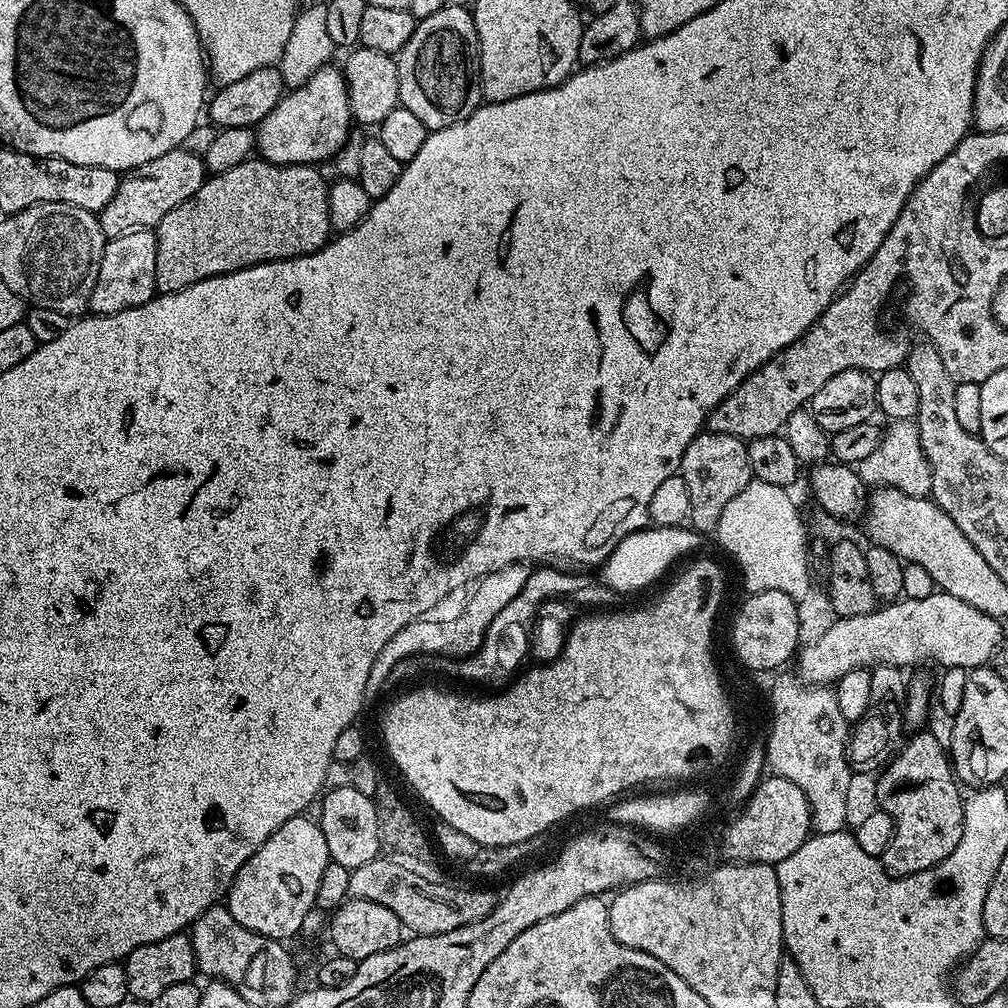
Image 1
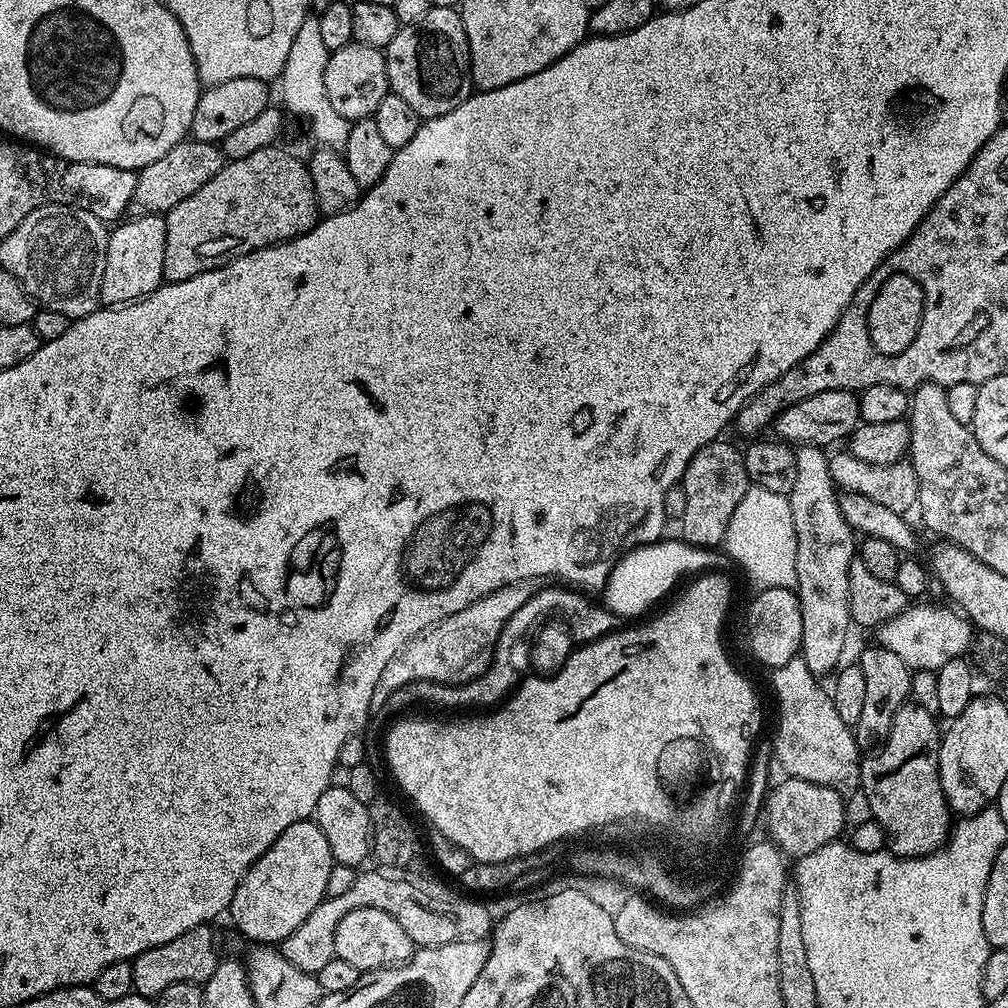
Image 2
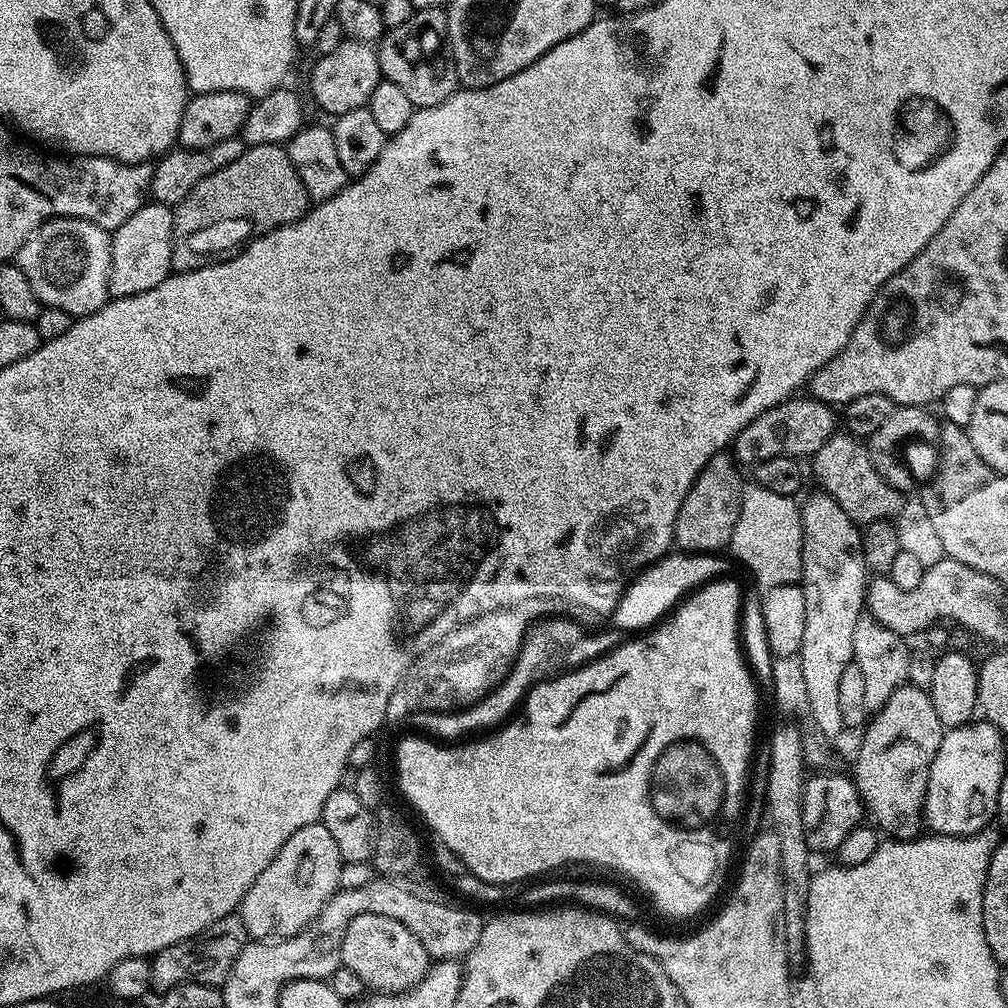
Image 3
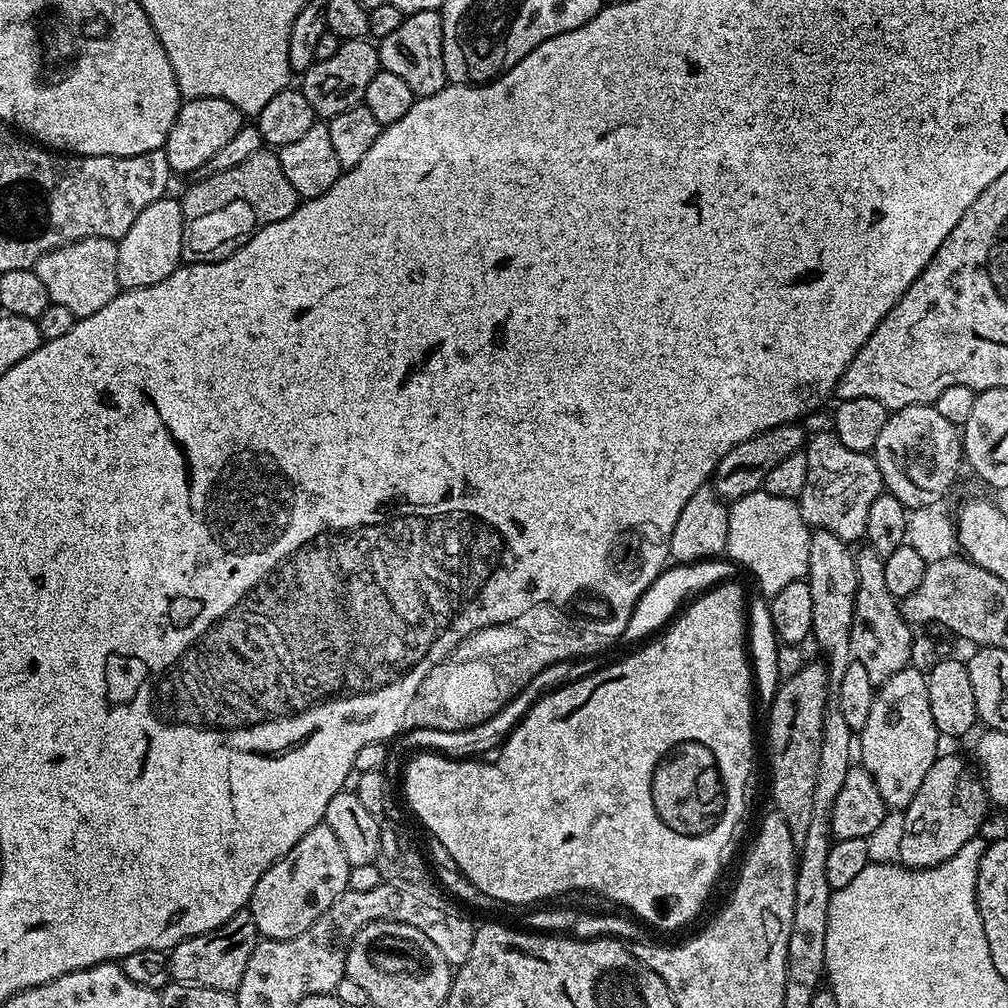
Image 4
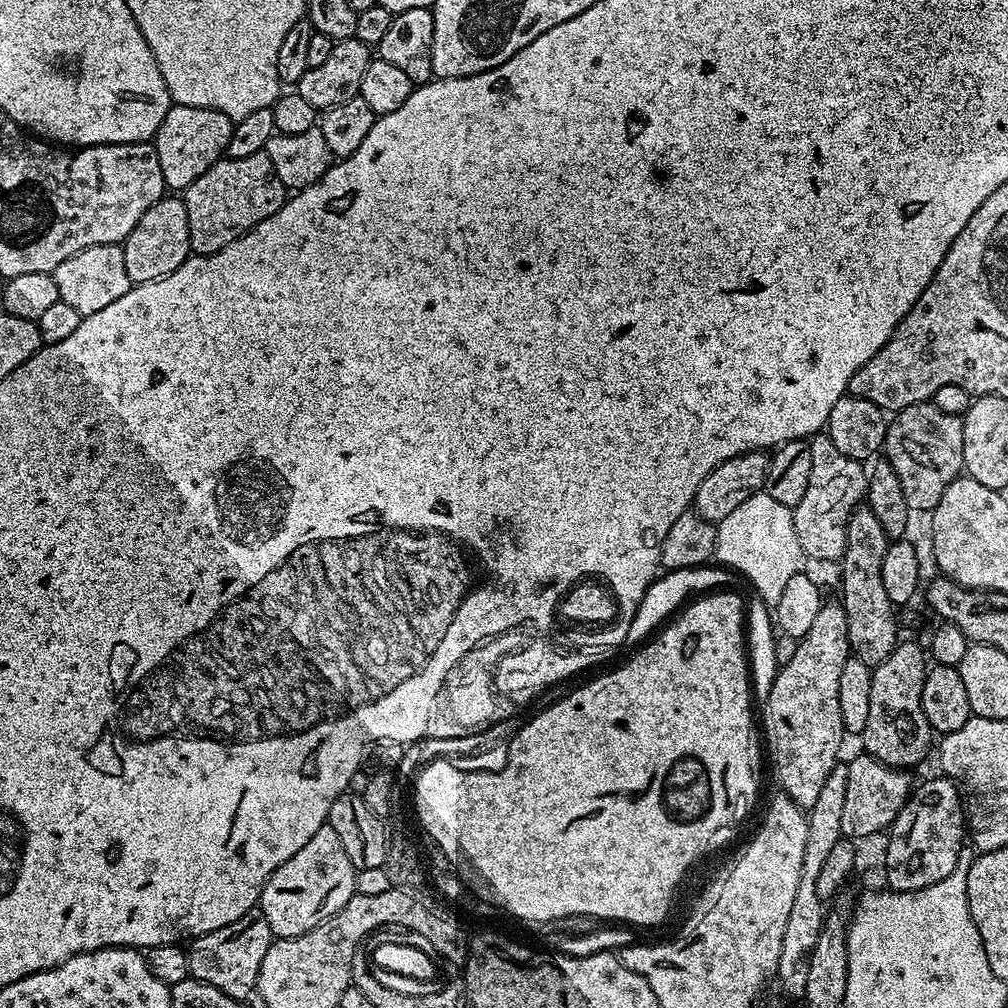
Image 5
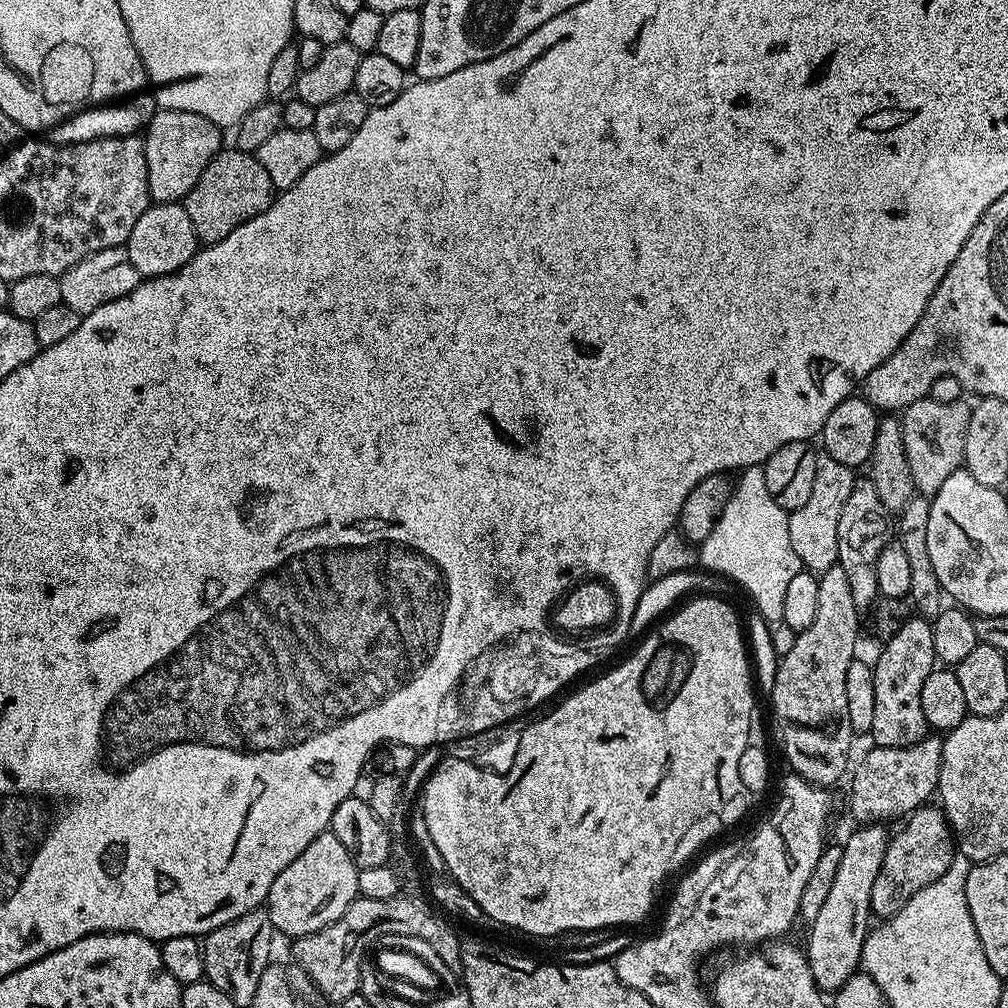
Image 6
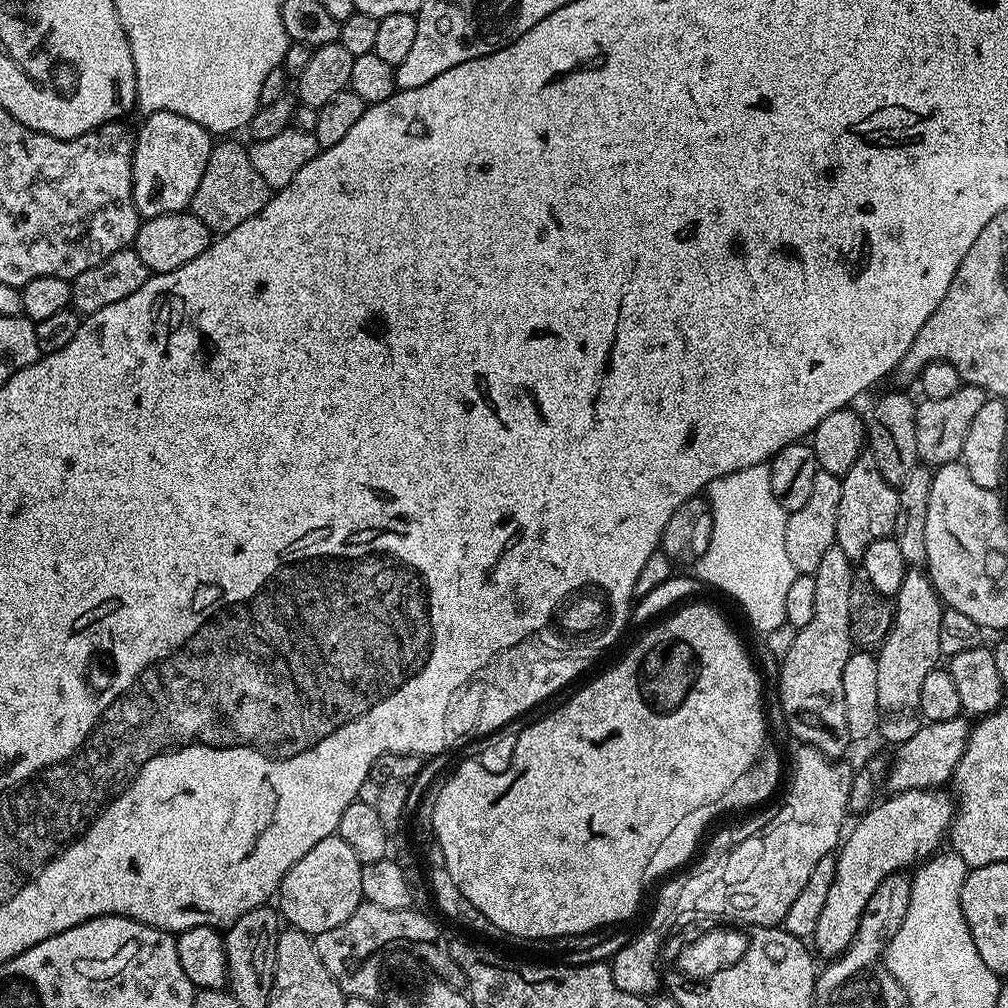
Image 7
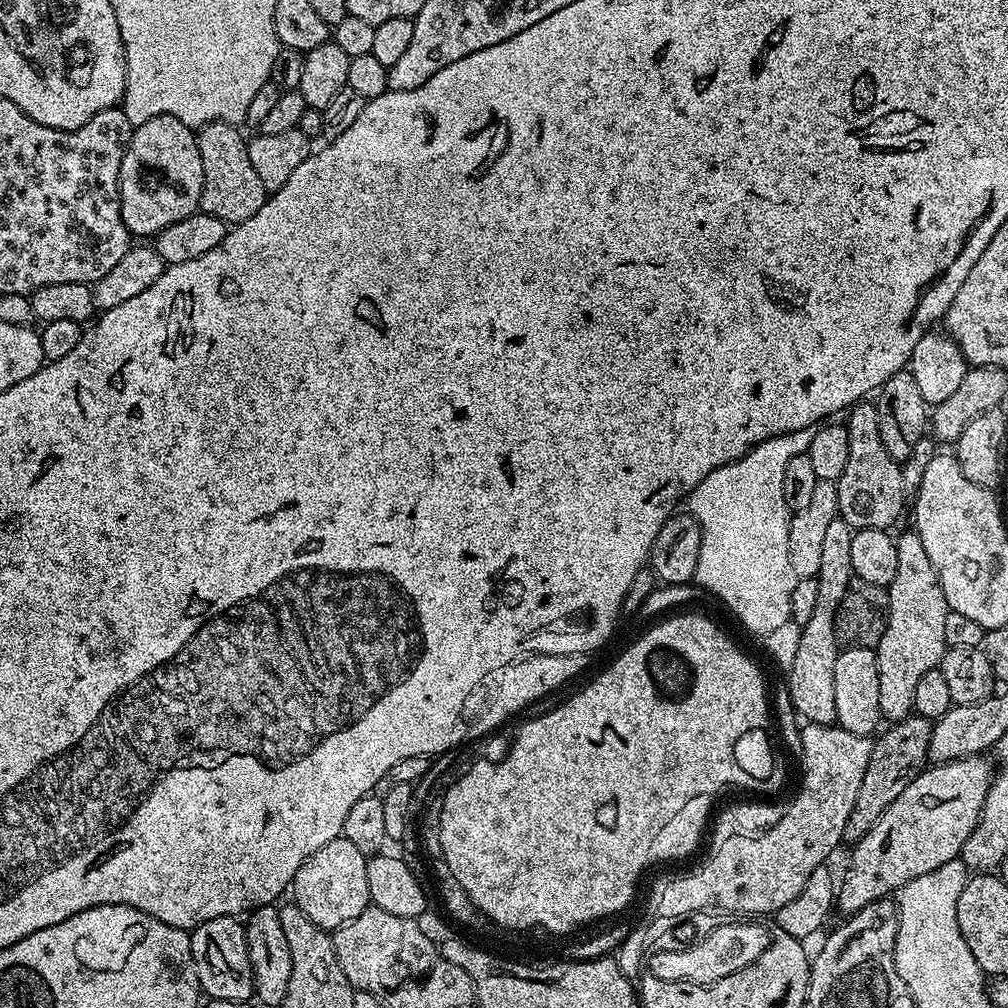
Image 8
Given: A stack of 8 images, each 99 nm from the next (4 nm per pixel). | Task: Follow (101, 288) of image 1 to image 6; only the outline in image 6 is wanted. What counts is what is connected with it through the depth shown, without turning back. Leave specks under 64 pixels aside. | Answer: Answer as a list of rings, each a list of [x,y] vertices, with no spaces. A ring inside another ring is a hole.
[[[149,203],[142,218],[134,222],[134,230],[130,230],[126,247],[130,262],[134,262],[134,270],[138,270],[141,278],[165,276],[186,266],[186,262],[190,262],[190,258],[198,251],[194,222],[190,222],[190,214],[186,214],[183,203]]]

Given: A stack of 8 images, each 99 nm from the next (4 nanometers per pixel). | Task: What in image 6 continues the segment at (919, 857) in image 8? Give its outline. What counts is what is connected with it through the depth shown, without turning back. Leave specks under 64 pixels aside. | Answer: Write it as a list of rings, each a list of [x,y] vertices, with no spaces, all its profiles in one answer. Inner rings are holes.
[[[883,823],[866,824],[857,827],[857,832],[843,841],[842,863],[838,865],[834,882],[818,918],[807,925],[806,955],[810,962],[810,974],[814,974],[814,982],[825,994],[839,992],[840,987],[851,976],[857,975],[861,967],[864,939],[870,931],[870,890],[874,890],[874,878],[878,878],[878,870],[882,870],[882,858],[890,839],[890,832],[884,828],[887,827]]]

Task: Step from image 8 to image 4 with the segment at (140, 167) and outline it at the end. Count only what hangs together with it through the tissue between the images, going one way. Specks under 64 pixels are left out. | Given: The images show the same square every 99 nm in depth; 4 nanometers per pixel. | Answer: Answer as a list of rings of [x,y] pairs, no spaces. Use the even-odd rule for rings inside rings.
[[[191,98],[185,99],[181,103],[178,114],[174,118],[174,126],[170,126],[168,137],[164,143],[163,151],[166,154],[166,162],[170,162],[173,173],[179,172],[197,172],[203,169],[205,162],[214,158],[234,134],[243,128],[246,123],[246,117],[226,98]]]

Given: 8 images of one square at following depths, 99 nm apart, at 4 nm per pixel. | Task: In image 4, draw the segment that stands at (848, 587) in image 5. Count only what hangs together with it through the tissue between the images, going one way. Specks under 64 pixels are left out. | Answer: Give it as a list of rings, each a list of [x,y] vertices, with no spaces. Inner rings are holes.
[[[867,546],[861,548],[861,552],[855,553],[857,592],[850,626],[850,650],[852,659],[862,662],[862,667],[870,674],[870,682],[879,686],[890,674],[898,674],[898,670],[909,667],[914,628],[904,619],[897,597],[892,596],[886,586],[884,557]]]

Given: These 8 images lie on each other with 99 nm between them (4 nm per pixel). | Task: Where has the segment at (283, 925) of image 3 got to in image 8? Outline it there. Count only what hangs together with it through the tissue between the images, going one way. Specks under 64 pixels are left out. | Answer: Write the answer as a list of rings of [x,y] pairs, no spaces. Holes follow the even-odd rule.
[[[337,838],[326,842],[322,850],[310,854],[306,862],[294,874],[290,885],[290,896],[296,905],[319,928],[335,930],[346,922],[358,918],[370,906],[368,895],[370,886],[366,886],[366,866],[368,857],[354,846],[354,842]]]

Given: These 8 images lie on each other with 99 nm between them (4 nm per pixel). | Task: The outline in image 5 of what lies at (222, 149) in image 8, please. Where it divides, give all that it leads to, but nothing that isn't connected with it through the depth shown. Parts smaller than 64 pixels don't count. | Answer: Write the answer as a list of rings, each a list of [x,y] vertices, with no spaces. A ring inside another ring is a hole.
[[[265,152],[250,154],[250,158],[221,158],[206,170],[189,188],[183,189],[182,199],[190,218],[190,246],[198,256],[209,256],[246,235],[258,222],[278,214],[286,199],[282,178]]]

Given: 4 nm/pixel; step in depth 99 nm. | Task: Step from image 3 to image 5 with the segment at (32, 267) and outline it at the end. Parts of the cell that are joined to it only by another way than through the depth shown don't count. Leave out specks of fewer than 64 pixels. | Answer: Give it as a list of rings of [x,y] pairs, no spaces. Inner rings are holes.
[[[118,244],[90,246],[66,258],[66,262],[58,262],[58,266],[51,274],[58,285],[60,300],[74,306],[80,317],[89,316],[105,306],[110,306],[110,302],[122,298],[122,294],[129,292],[133,285],[130,274],[126,274],[123,247]]]

